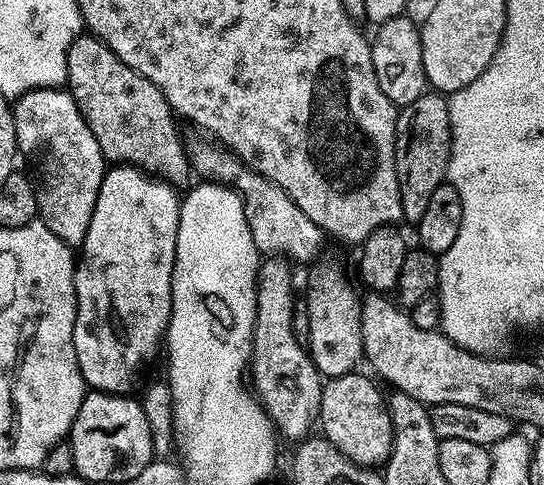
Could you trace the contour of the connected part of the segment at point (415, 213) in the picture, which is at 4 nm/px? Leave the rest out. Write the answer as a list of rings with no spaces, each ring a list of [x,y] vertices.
[[[425,93],[398,112],[395,120],[395,164],[401,189],[403,219],[418,225],[429,200],[445,182],[451,156],[451,122],[447,99],[439,93]]]

